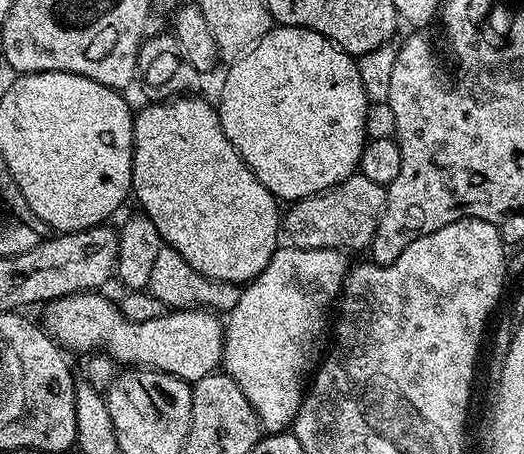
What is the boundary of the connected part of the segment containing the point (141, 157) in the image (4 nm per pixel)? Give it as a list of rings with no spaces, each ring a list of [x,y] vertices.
[[[187,93],[181,97],[165,101],[154,101],[146,105],[150,107],[144,108],[142,112],[139,110],[135,114],[134,156],[132,157],[130,189],[133,198],[138,198],[138,203],[142,206],[139,207],[141,214],[152,220],[156,225],[156,229],[161,232],[163,244],[176,249],[176,253],[180,253],[180,257],[184,257],[184,261],[188,261],[188,265],[192,265],[192,269],[196,269],[196,273],[216,281],[228,281],[229,283],[245,285],[261,273],[264,265],[268,265],[268,261],[272,261],[274,252],[280,246],[280,240],[278,240],[278,235],[280,239],[280,203],[272,193],[268,193],[268,189],[264,189],[264,185],[260,185],[260,181],[252,173],[252,169],[248,169],[248,165],[240,157],[240,153],[236,153],[232,141],[228,141],[228,137],[220,125],[220,117],[215,104],[213,102],[205,103],[204,100],[197,99],[196,96],[197,94]]]

